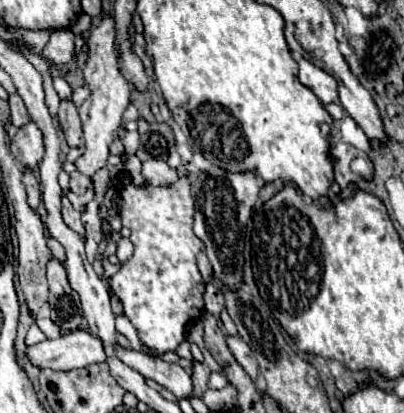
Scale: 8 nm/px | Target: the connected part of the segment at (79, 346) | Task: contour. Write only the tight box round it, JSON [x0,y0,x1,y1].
[26,330,106,370]

